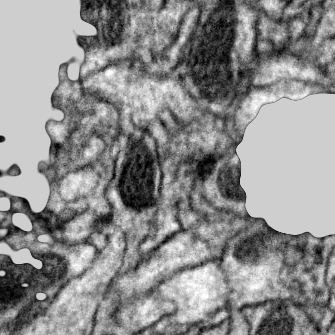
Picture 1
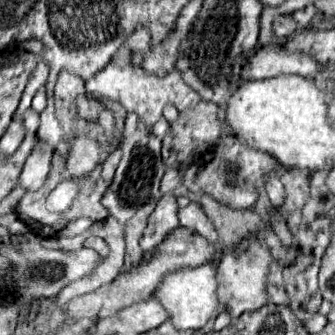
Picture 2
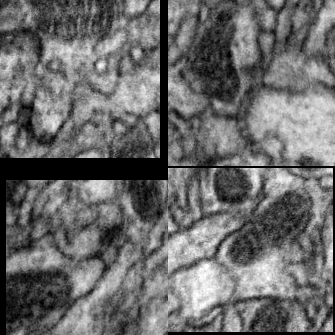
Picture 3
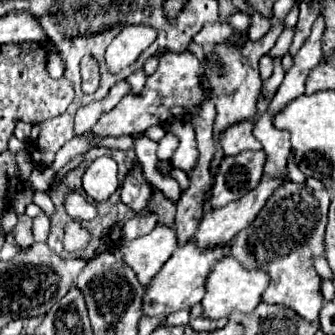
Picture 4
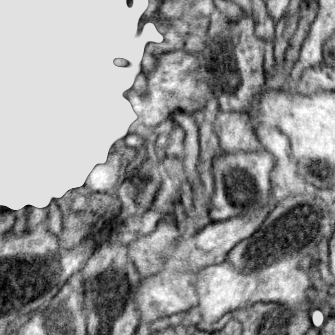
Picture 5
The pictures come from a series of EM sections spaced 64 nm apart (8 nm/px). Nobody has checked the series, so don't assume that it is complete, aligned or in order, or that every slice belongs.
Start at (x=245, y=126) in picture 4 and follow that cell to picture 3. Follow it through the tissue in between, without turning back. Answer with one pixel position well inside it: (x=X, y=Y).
(x=223, y=136)

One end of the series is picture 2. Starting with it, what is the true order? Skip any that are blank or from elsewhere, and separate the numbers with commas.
2, 1, 3, 5, 4

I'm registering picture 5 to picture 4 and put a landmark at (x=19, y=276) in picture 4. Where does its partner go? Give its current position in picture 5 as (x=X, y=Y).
(x=9, y=273)

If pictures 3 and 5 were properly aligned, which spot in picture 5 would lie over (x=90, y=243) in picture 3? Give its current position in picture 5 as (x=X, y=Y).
(x=83, y=226)

